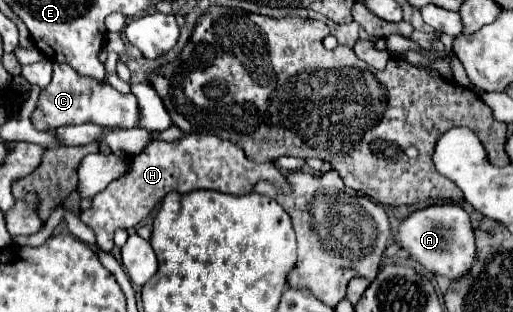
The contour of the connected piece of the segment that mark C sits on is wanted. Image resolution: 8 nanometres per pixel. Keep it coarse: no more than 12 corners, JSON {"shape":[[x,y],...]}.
{"shape":[[54,62],[30,114],[36,130],[134,128],[138,104]]}

